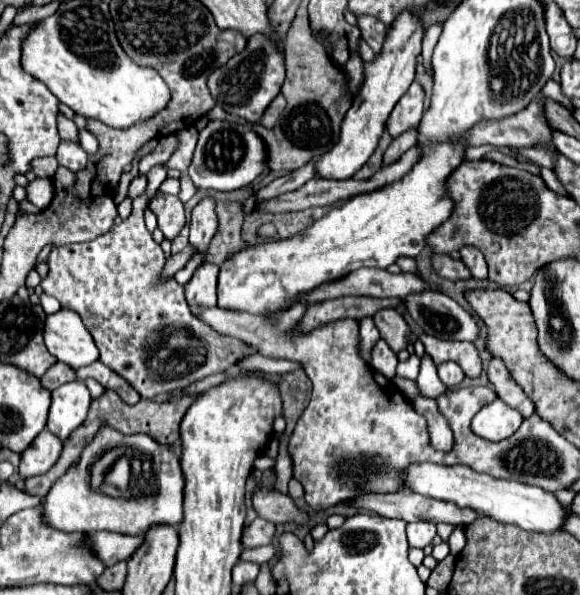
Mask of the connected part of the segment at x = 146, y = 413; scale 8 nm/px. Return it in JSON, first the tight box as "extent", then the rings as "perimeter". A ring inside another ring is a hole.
{"extent":[25,389,195,497],"perimeter":[[[109,389],[103,391],[101,397],[93,399],[91,407],[89,407],[89,417],[87,421],[77,427],[77,431],[73,431],[73,435],[69,435],[69,439],[65,441],[61,459],[57,461],[57,465],[53,465],[53,469],[49,469],[45,475],[37,475],[37,477],[29,477],[25,479],[25,493],[29,495],[37,495],[37,497],[45,497],[49,493],[49,487],[79,459],[85,443],[89,443],[89,439],[93,439],[93,435],[97,435],[97,431],[101,427],[113,427],[119,433],[125,435],[135,435],[135,433],[147,433],[151,435],[155,441],[159,441],[161,445],[173,445],[179,441],[179,423],[187,411],[187,407],[193,403],[195,395],[189,397],[179,397],[173,401],[139,401],[137,405],[127,405],[121,401],[121,397]]]}

